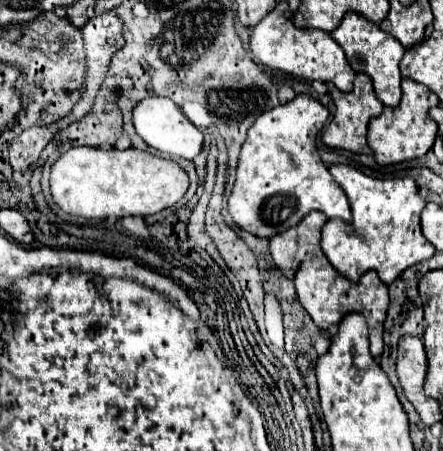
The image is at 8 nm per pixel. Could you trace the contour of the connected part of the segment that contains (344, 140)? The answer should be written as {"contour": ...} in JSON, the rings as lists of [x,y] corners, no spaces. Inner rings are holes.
{"contour":[[[357,74],[353,84],[355,86],[351,92],[341,92],[333,84],[329,84],[329,94],[331,94],[337,110],[335,110],[331,124],[323,132],[323,142],[331,148],[343,148],[343,150],[349,150],[355,154],[371,154],[371,148],[367,146],[367,126],[369,126],[371,118],[375,118],[383,112],[383,104],[375,96],[371,78],[367,74]]]}

